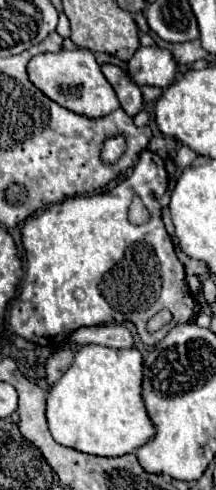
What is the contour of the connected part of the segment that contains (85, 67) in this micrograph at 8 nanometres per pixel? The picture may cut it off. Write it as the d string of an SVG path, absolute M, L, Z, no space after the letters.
M61 49L59 53L39 53L27 63L27 75L43 95L77 115L95 119L119 109L115 91L103 77L99 63L89 49Z

